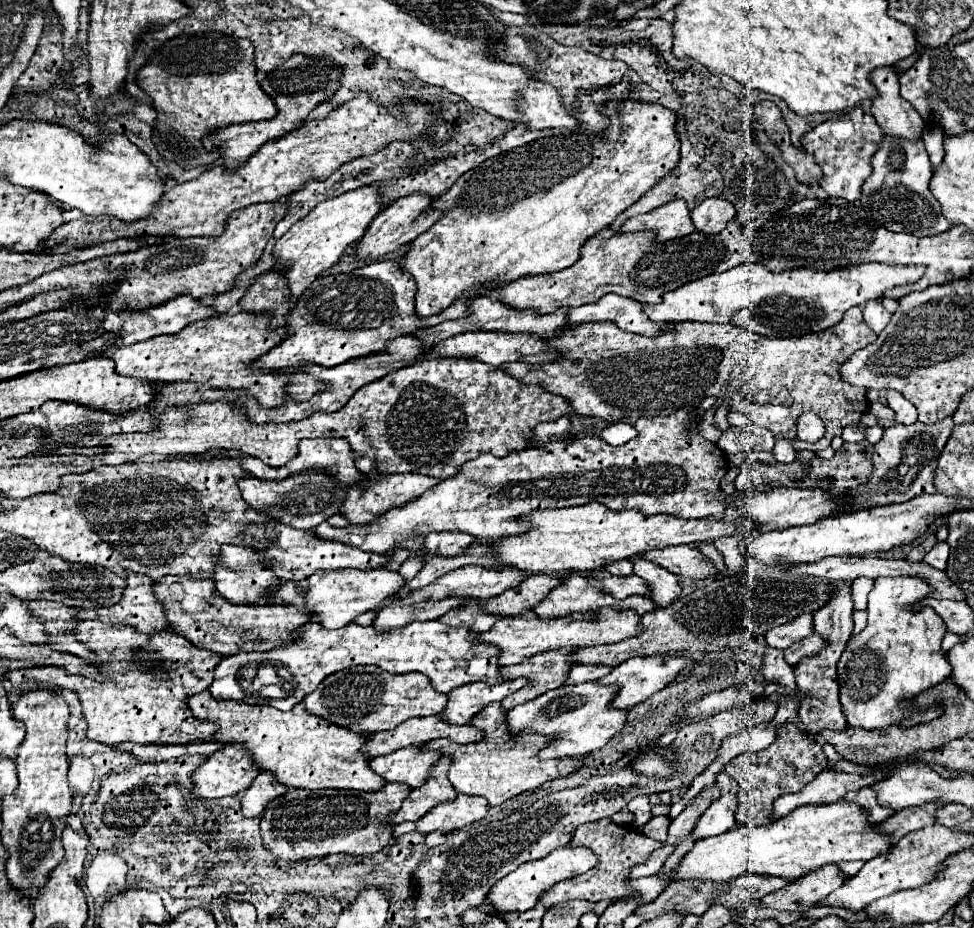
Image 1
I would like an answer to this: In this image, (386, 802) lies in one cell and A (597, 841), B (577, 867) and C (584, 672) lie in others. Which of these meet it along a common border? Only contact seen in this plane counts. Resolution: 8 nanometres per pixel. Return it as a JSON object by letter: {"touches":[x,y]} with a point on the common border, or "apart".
{"A":"apart","B":"apart","C":"apart"}

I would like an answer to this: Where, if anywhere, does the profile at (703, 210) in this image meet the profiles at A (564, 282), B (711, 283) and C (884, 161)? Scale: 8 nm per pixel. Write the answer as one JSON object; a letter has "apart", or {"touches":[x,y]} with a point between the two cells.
{"A":{"touches":[715,233]},"B":"apart","C":"apart"}

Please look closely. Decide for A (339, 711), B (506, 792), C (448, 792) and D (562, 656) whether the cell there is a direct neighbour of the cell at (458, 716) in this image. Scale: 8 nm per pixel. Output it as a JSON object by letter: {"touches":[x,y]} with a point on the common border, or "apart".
{"A":{"touches":[445,706]},"B":{"touches":[482,709]},"C":"apart","D":{"touches":[518,689]}}

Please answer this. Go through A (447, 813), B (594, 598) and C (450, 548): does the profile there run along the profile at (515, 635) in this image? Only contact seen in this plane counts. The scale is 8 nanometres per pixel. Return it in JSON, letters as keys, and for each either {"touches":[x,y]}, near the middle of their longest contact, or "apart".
{"A":"apart","B":{"touches":[587,612]},"C":"apart"}

